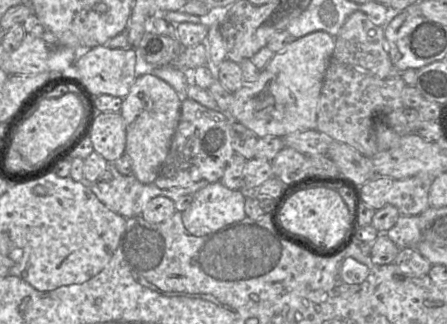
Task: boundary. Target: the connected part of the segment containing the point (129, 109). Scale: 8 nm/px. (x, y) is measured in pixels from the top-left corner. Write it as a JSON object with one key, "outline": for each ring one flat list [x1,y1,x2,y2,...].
{"outline":[[148,74,138,75,134,80,128,95,123,98,119,113,123,117,125,123,125,154,127,154,131,160,132,175,144,184,153,184,160,167,168,155,171,141,180,119,182,100,183,99,171,85,156,76]]}

